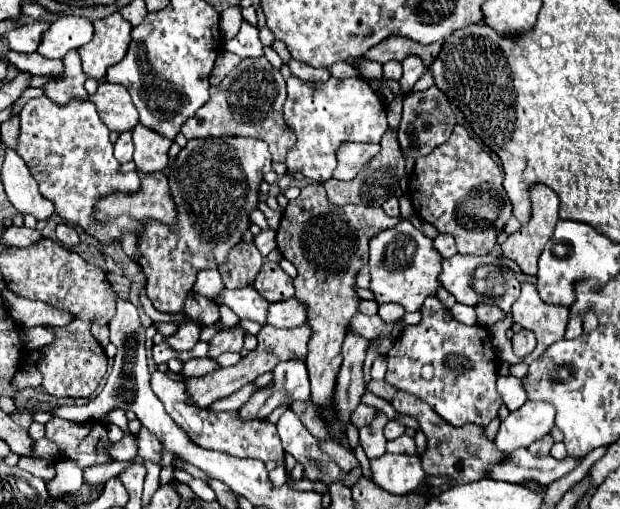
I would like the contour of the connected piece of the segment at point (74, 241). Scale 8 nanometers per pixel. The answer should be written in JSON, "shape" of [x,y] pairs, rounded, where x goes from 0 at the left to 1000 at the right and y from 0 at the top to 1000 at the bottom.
{"shape":[[[92,440],[89,460],[92,460],[92,472],[102,475],[105,483],[111,483],[111,487],[118,487],[118,483],[127,479],[127,460],[124,460],[121,448],[111,444],[111,440]]]}

